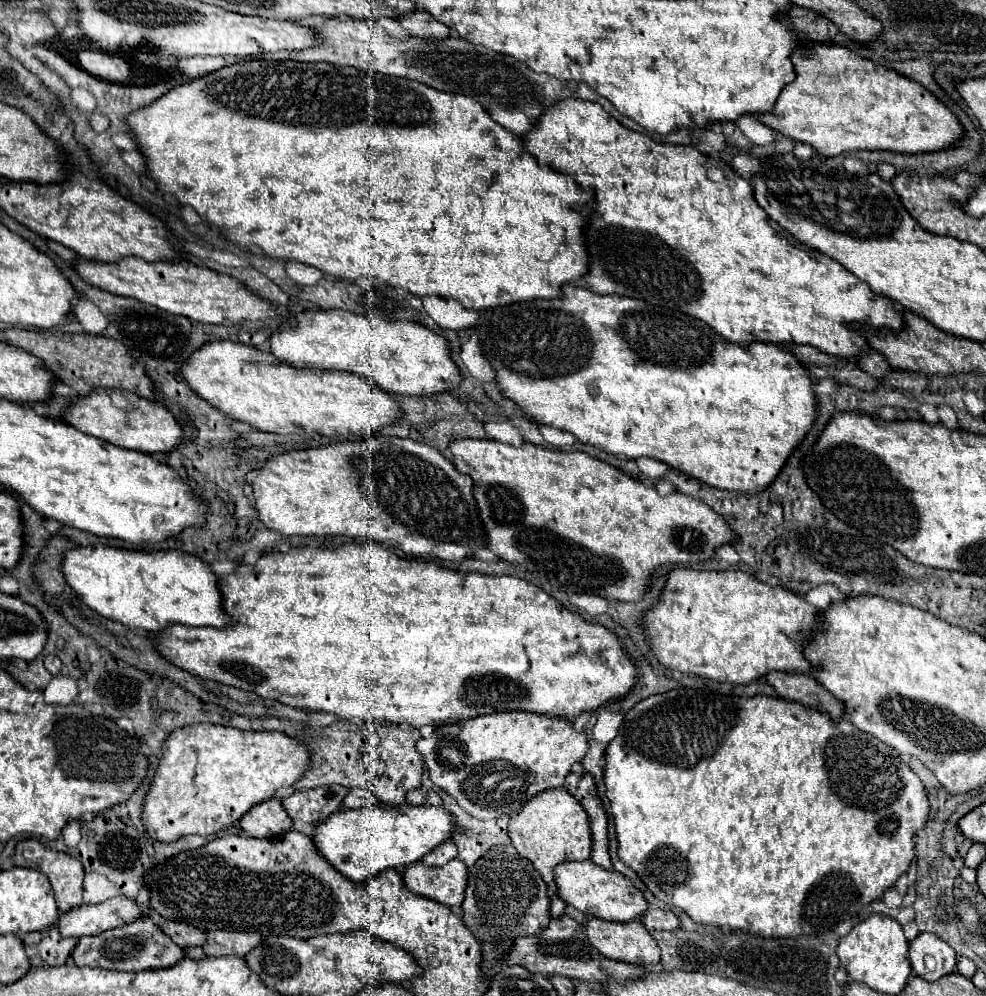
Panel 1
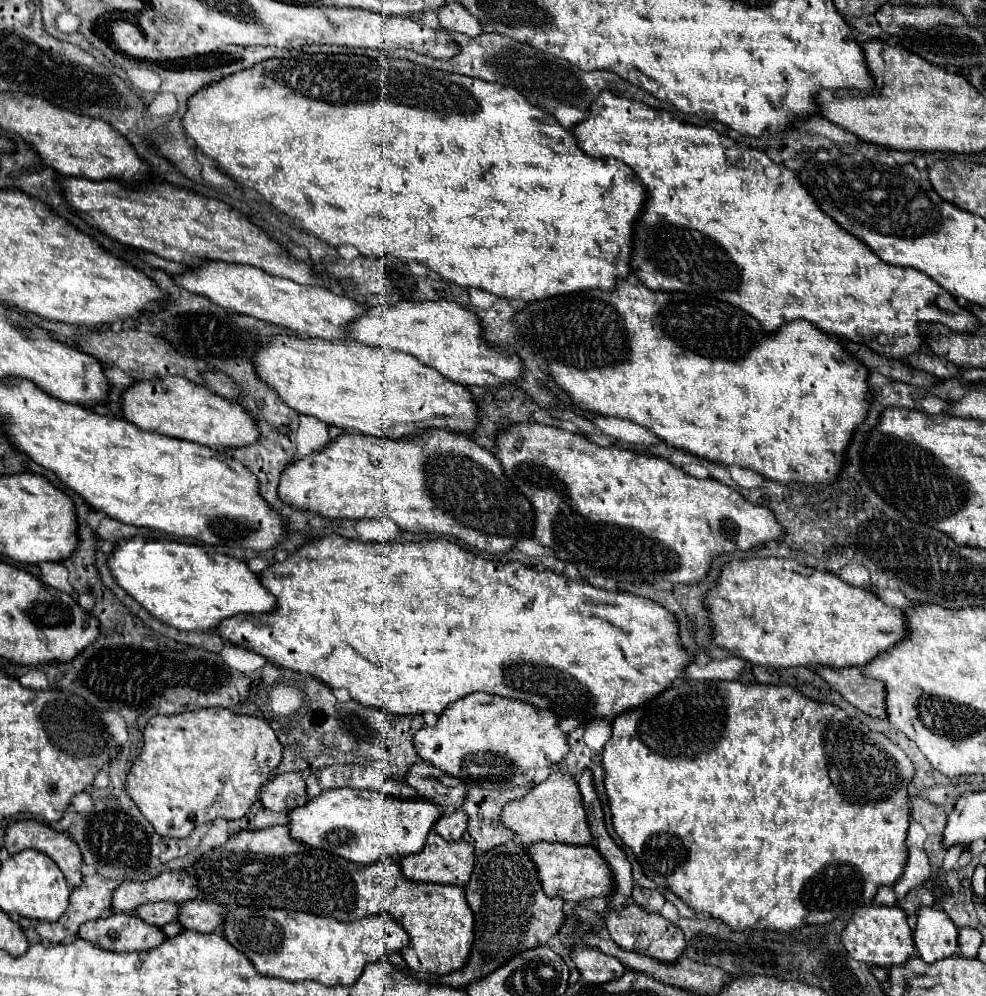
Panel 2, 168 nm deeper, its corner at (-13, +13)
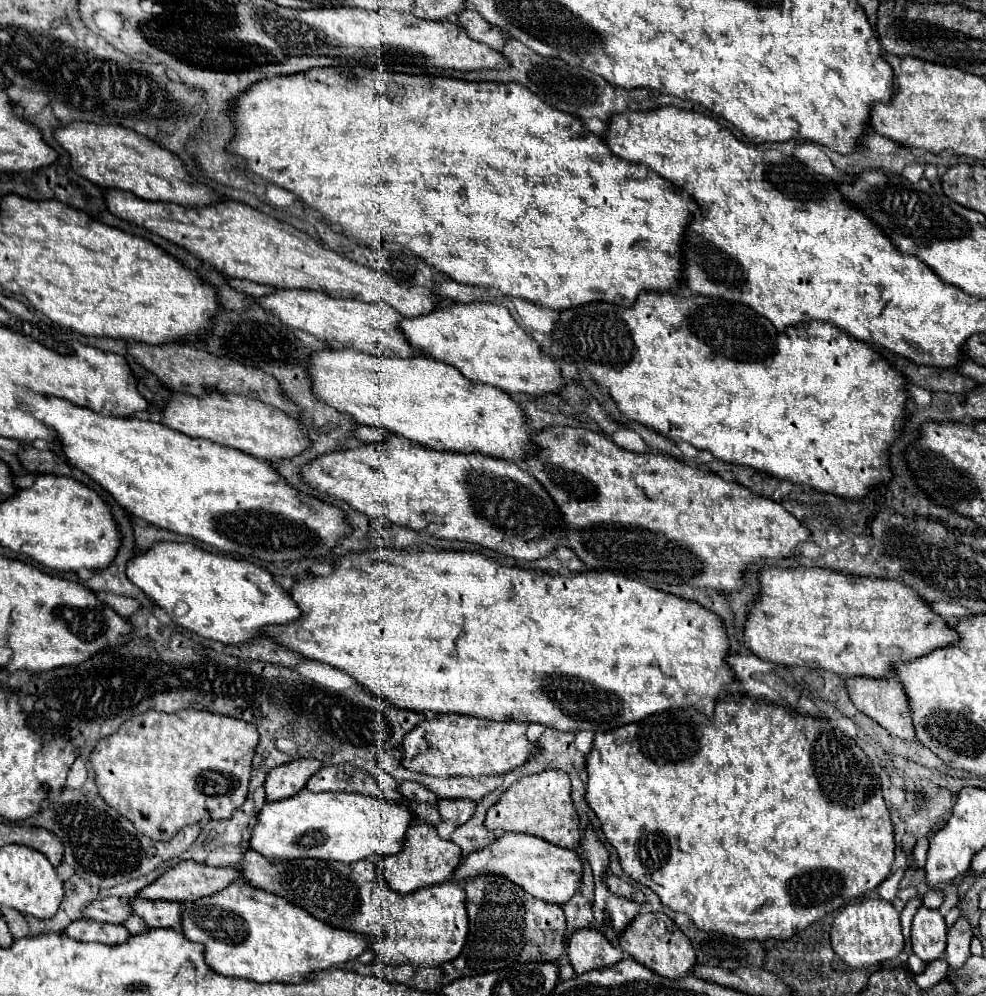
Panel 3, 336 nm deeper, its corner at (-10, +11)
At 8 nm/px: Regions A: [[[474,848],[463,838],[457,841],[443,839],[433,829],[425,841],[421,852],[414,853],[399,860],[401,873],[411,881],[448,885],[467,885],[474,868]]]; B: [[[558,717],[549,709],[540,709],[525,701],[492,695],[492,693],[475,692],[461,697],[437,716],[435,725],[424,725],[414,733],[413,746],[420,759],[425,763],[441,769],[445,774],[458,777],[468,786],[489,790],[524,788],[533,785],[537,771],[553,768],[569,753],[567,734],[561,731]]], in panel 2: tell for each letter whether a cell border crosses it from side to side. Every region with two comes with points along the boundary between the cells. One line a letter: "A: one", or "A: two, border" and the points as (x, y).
A: one
B: one

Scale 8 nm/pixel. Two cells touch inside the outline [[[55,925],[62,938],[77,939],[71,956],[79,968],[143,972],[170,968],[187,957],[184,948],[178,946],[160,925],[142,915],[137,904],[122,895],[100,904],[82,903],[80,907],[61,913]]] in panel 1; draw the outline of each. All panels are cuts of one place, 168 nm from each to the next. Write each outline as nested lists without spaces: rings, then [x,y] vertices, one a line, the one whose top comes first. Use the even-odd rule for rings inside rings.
[[[118,895],[100,904],[82,903],[80,907],[61,913],[55,925],[62,938],[79,939],[121,928],[141,916],[141,909],[132,899]]]
[[[142,915],[121,928],[106,930],[97,936],[83,936],[77,939],[71,952],[79,968],[100,968],[119,972],[143,972],[144,970],[162,970],[170,968],[186,958],[184,948],[178,946],[160,925],[154,924],[150,917]]]

